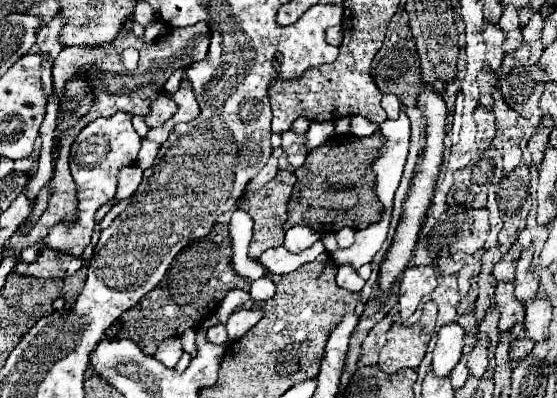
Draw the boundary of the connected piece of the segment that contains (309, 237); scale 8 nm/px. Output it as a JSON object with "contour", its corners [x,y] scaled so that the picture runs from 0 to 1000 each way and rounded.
{"contour":[[[528,565],[513,580],[513,601],[510,601],[510,621],[521,636],[539,636],[546,626],[553,626],[575,598],[575,588],[549,570],[549,565]]]}

